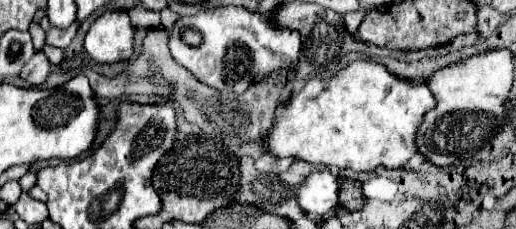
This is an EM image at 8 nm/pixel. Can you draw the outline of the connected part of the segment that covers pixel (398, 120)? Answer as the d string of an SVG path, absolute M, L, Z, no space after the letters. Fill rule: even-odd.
M353 60L335 76L325 80L309 80L299 94L293 94L285 104L277 106L275 122L263 136L269 154L277 158L301 158L309 164L325 164L335 168L351 168L355 172L373 172L375 168L401 168L415 154L415 126L427 108L435 106L435 96L425 84L409 84L387 72L371 60Z

